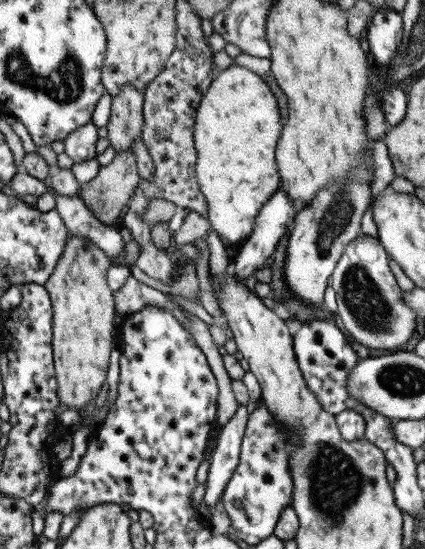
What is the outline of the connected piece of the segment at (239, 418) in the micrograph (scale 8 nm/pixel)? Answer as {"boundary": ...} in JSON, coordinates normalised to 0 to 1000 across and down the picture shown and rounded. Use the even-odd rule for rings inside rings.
{"boundary":[[[562,736],[541,767],[518,776],[508,789],[511,807],[496,825],[499,836],[482,876],[485,889],[478,907],[478,913],[499,925],[499,931],[520,909],[527,889],[565,840],[562,825],[567,823],[569,798],[576,791],[584,761],[579,740]]]}

